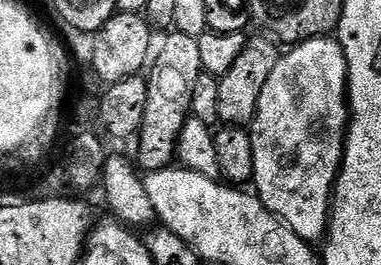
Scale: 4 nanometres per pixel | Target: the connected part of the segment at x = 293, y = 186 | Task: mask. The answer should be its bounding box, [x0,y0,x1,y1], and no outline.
[251,36,349,243]

